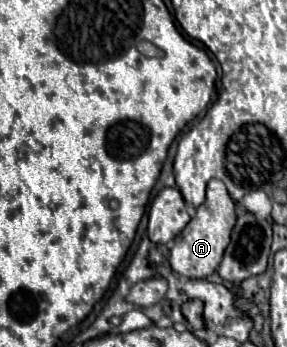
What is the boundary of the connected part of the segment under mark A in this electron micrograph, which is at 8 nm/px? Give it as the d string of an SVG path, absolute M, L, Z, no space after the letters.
M210 180L206 188L206 202L196 208L196 214L188 226L174 238L174 248L170 250L170 266L176 274L186 278L208 278L220 264L224 248L230 242L230 232L236 222L234 200L228 196L226 186L220 180Z

